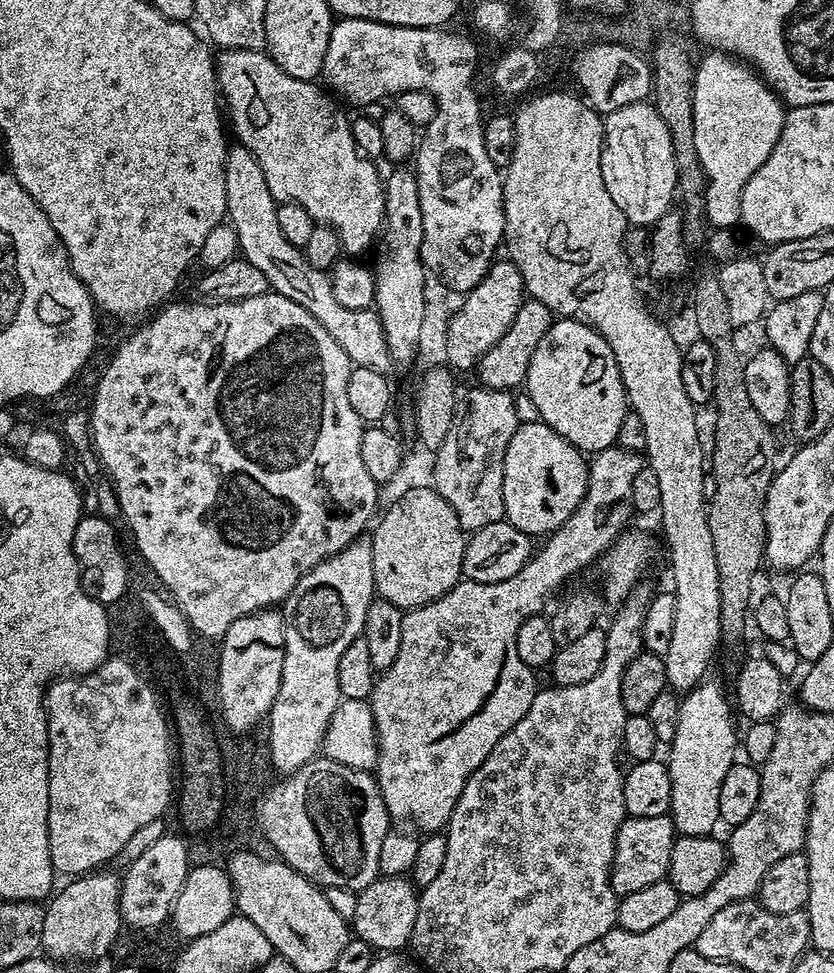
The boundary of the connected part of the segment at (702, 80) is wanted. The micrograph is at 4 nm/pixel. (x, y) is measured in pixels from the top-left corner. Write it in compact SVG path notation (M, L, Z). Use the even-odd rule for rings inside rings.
M712 50L709 56L699 57L692 77L692 97L694 98L694 146L704 167L708 185L704 191L704 219L713 229L735 229L740 224L742 190L746 182L770 158L779 135L782 134L786 108L779 96L769 88L755 68L741 62L727 52Z

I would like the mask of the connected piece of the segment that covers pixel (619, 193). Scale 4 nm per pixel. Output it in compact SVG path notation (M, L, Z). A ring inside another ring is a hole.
M651 102L622 106L622 110L607 113L604 138L602 182L614 198L614 206L622 210L629 225L655 226L673 207L672 196L674 200L677 195L674 146L666 122Z

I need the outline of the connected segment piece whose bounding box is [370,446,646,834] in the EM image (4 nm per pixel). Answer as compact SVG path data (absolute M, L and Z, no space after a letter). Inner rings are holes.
M619 446L595 453L588 466L586 494L582 502L578 502L578 510L543 541L544 549L541 552L539 549L514 578L489 584L461 579L449 592L442 594L442 598L404 612L398 658L394 658L394 666L379 673L370 697L376 723L374 775L393 821L405 820L408 823L405 825L424 834L447 829L450 814L454 814L454 806L458 806L458 798L474 770L490 758L494 746L502 742L505 734L522 722L526 710L530 710L530 702L536 697L537 673L518 658L518 626L522 626L526 618L541 615L545 611L544 603L568 576L587 564L593 565L629 527L628 519L634 516L630 489L634 487L638 470L645 467L646 460L641 453Z

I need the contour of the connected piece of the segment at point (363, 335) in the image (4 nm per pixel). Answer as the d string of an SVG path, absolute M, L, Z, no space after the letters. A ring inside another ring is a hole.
M233 143L229 147L224 169L228 207L226 216L230 224L232 220L232 228L236 231L236 240L240 243L239 255L266 274L266 282L275 295L298 302L302 310L310 313L320 323L322 330L326 330L326 334L330 334L330 338L334 338L334 342L346 350L346 358L350 358L355 367L387 373L394 361L388 353L380 315L372 308L346 310L346 306L341 306L338 298L334 298L329 273L312 268L303 251L286 242L278 226L278 202L270 194L270 186L266 186L266 174L262 174L262 166L258 166L254 154L250 154L244 144Z

